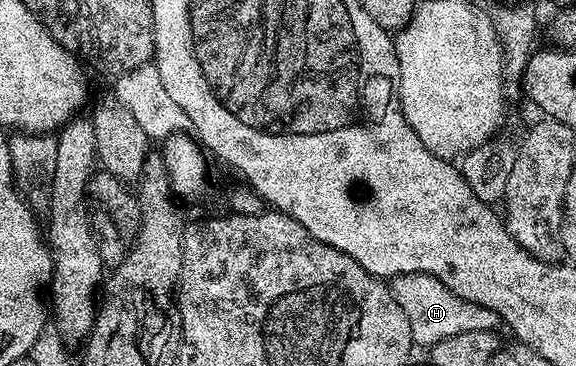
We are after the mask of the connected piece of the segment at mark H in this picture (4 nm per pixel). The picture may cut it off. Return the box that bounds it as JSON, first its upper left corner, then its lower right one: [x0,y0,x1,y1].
[391,273,502,345]

